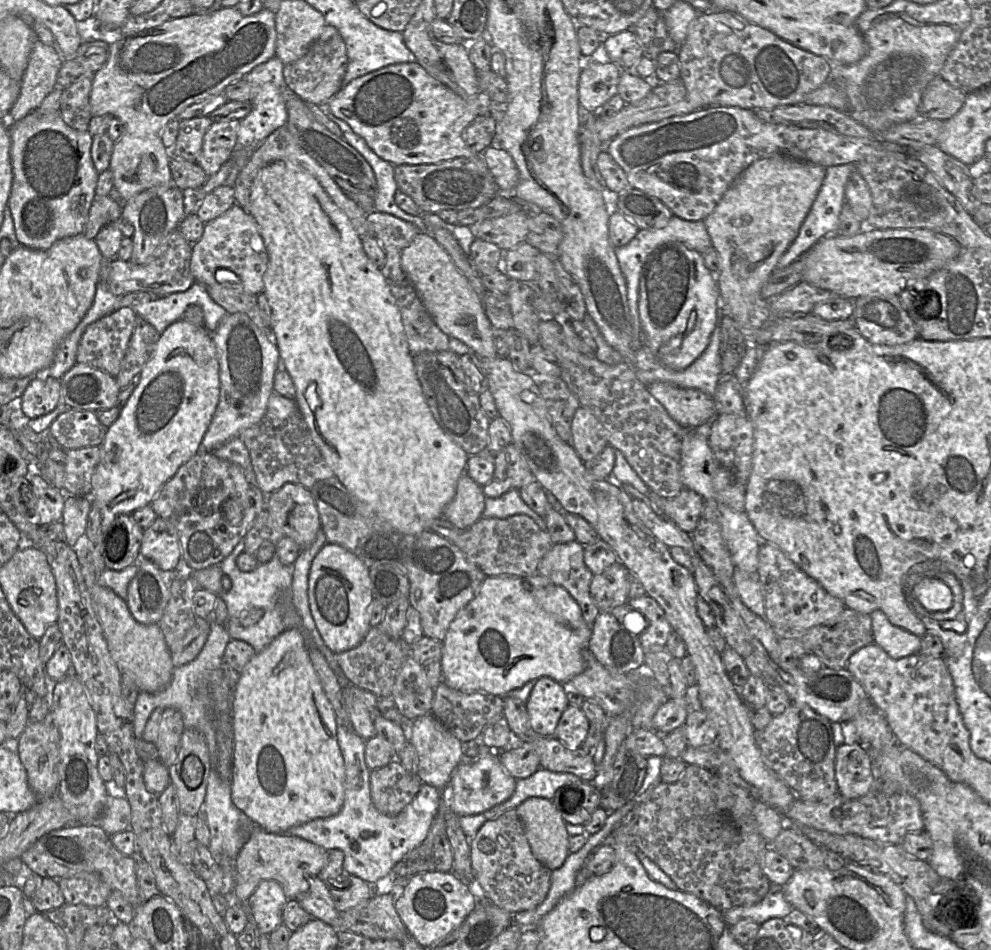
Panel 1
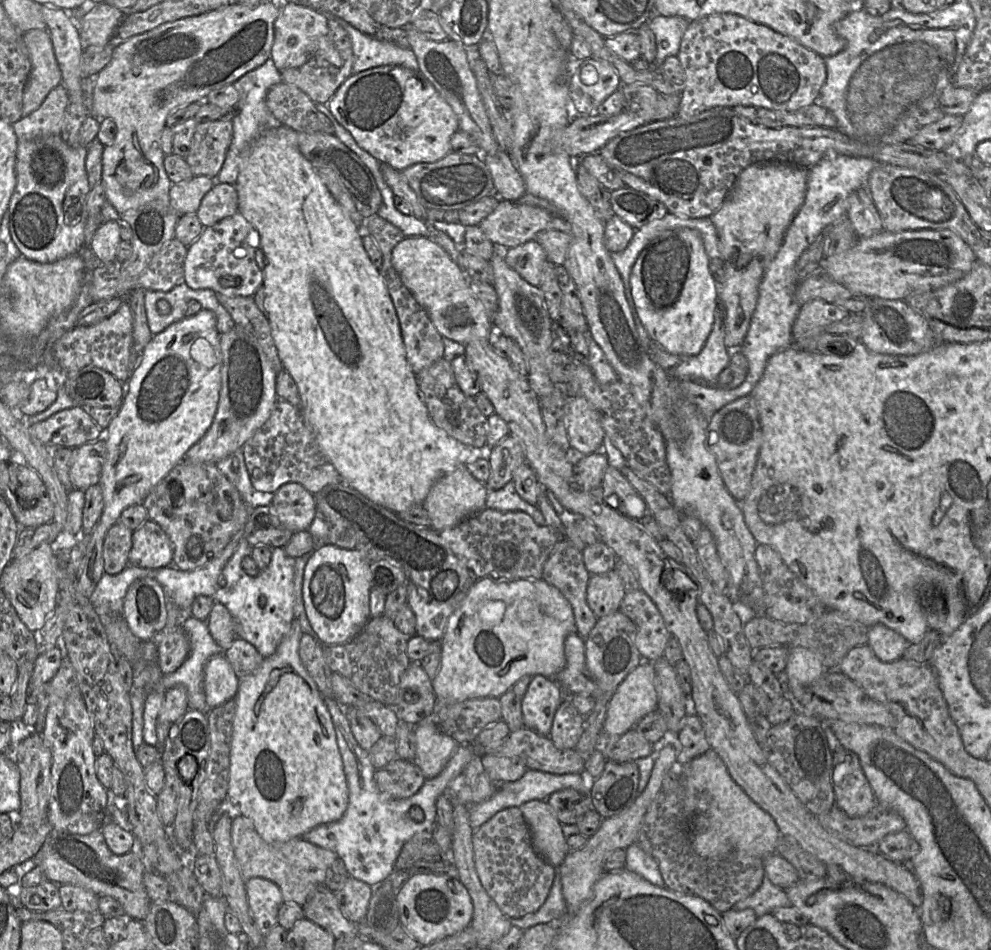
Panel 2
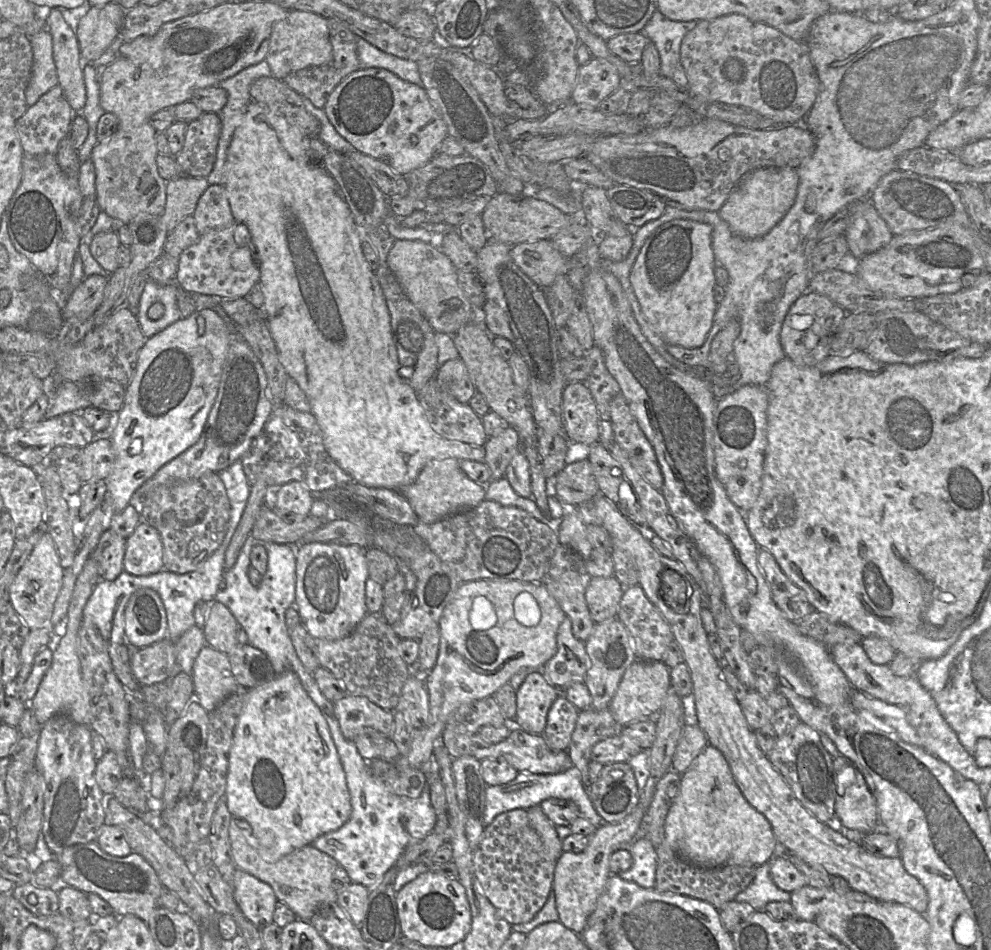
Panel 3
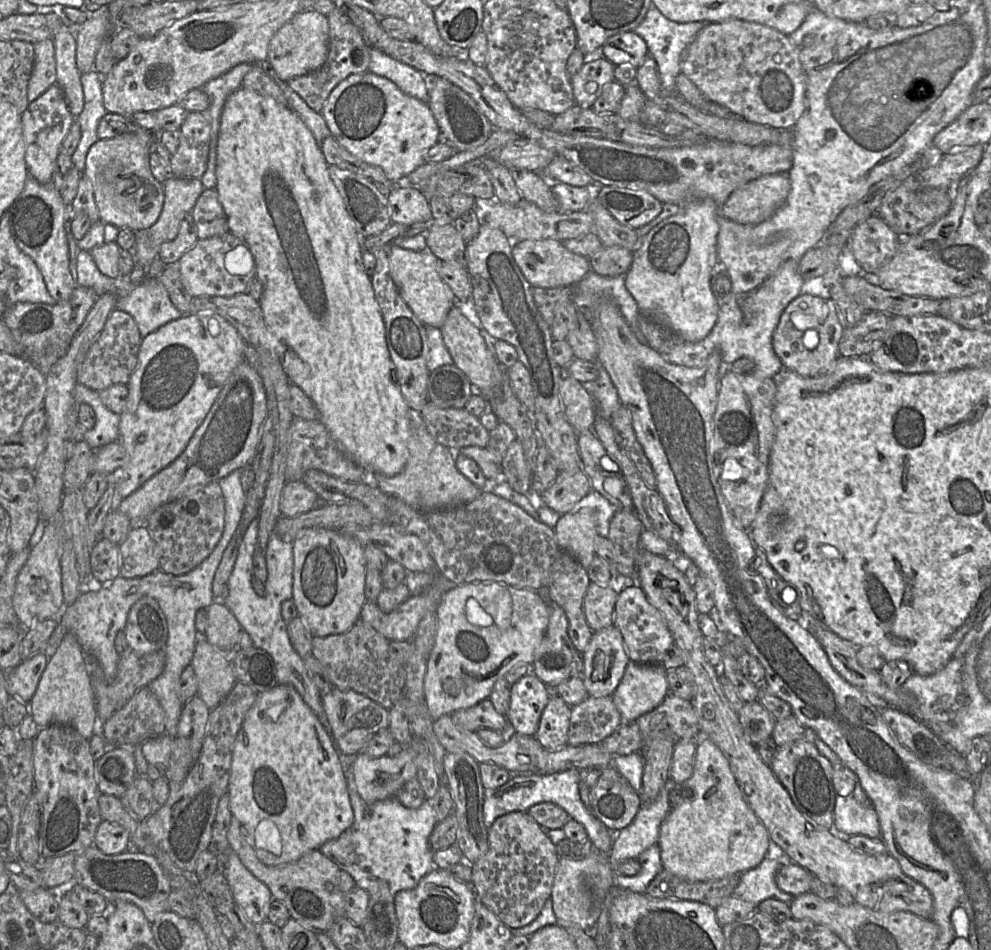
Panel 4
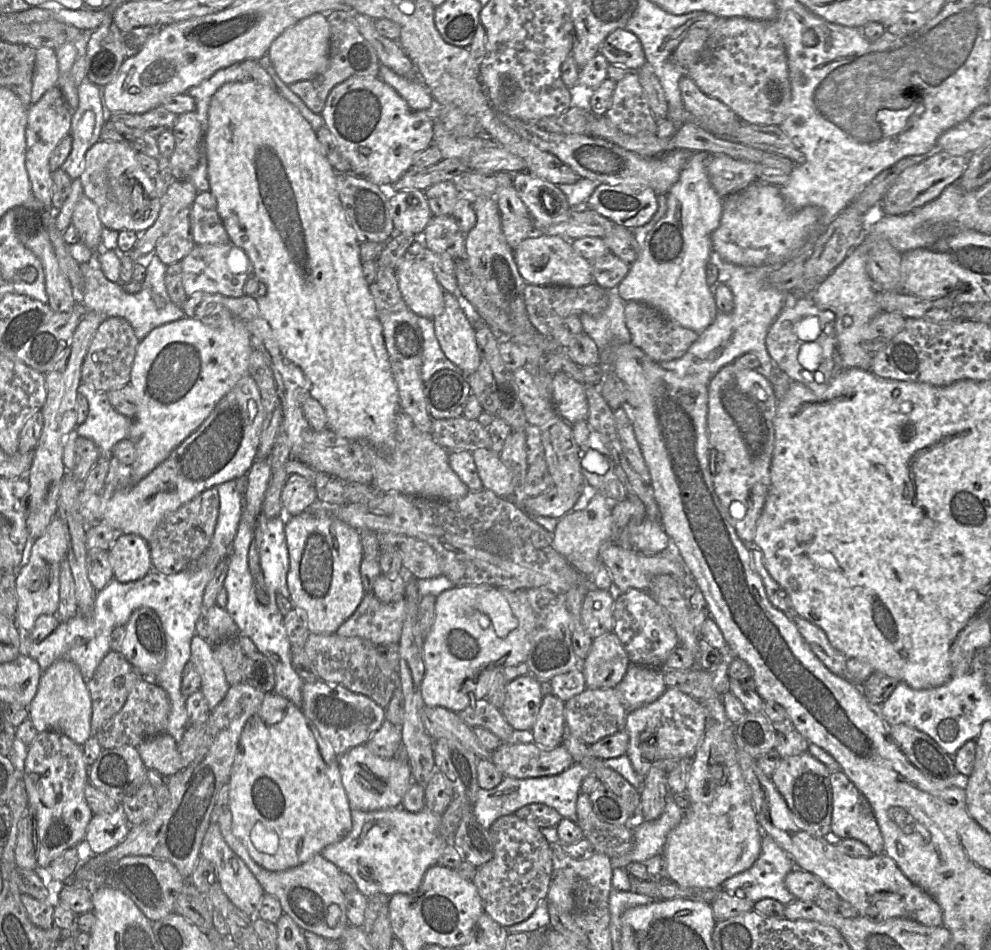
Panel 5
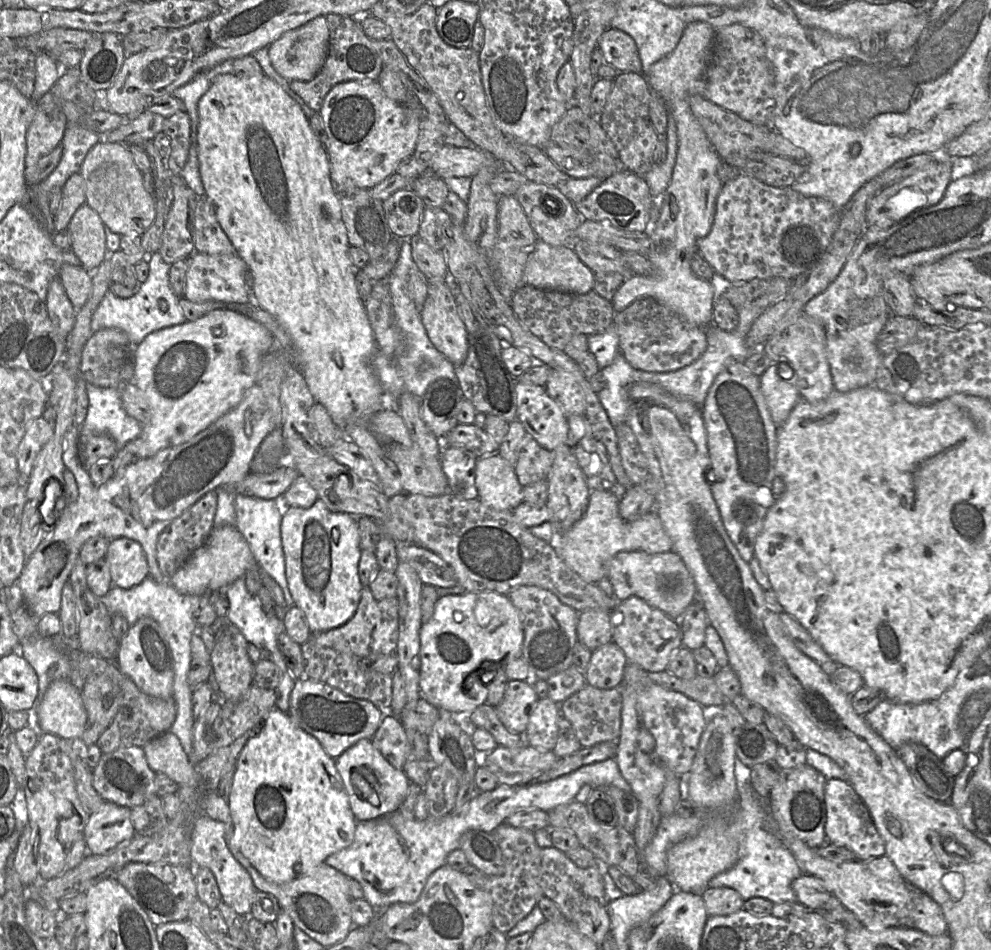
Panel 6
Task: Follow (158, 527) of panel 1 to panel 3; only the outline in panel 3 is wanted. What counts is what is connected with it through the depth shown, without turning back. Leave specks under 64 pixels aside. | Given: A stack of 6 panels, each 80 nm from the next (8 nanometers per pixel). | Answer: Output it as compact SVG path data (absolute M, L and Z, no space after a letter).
M141 521L126 539L123 570L136 576L159 572L163 567L163 544L156 528Z

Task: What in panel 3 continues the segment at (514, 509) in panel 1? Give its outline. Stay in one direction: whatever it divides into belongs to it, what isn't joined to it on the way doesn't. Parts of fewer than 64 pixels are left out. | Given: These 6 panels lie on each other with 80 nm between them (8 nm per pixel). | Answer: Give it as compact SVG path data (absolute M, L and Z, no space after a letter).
M505 477L491 480L488 483L486 486L486 499L495 501L502 506L521 508L539 521L549 521L548 517L541 512L534 499L518 495Z

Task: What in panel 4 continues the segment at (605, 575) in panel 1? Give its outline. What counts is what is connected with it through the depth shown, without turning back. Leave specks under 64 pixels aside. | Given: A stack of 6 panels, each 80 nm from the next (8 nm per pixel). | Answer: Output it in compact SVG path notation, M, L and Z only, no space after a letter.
M590 582L584 596L583 608L587 623L593 632L613 624L618 593L615 585L598 585Z

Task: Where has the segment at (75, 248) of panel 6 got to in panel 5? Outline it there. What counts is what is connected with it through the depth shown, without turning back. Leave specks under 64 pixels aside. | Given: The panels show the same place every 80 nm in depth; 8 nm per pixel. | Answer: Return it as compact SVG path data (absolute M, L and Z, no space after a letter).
M83 195L76 204L71 222L78 231L79 241L90 250L101 250L103 225L98 217L97 206Z

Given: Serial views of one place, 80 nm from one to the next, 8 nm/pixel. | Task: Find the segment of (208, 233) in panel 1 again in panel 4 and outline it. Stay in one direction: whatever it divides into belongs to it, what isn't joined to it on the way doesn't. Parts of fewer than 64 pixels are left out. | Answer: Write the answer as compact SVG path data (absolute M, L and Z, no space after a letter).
M230 231L225 234L198 240L179 260L178 268L185 290L193 297L221 296L232 297L247 292L249 282L256 277L255 267L248 274L232 275L225 267L225 255L244 241Z

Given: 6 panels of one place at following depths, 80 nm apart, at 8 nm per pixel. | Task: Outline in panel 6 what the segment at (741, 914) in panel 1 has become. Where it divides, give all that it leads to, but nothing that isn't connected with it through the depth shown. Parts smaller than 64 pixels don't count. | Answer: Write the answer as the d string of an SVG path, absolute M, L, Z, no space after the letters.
M757 822L747 832L741 846L741 857L738 862L725 872L715 876L707 888L729 887L735 889L744 899L760 897L776 903L798 903L799 899L793 891L792 882L804 874L795 856L785 846L780 836L772 834Z

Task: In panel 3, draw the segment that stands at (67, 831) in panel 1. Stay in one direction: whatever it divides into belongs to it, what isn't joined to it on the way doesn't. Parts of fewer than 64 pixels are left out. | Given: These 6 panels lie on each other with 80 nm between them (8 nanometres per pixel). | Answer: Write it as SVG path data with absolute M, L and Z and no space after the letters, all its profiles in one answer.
M97 841L67 847L55 855L61 865L60 882L85 894L96 894L108 902L116 916L134 915L146 924L155 909L163 885L154 868L138 853L115 857L104 852Z

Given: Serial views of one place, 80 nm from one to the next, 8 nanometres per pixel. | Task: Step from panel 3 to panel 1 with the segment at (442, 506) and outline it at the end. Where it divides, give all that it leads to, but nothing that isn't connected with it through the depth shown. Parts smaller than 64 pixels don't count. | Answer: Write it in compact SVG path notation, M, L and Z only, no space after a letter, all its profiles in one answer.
M467 473L458 480L456 493L445 507L442 518L459 529L466 529L483 517L485 509L483 489Z

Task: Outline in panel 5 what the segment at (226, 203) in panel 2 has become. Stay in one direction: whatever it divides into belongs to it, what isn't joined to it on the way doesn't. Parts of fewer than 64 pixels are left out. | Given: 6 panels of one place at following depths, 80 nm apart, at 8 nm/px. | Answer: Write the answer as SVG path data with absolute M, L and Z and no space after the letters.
M210 191L199 192L190 211L196 245L223 245L231 242L219 216L216 198Z

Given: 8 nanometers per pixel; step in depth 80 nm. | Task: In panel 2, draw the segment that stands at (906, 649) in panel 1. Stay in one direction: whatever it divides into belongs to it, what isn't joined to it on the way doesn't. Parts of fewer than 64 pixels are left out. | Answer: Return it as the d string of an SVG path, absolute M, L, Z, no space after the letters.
M875 624L869 628L867 645L882 662L893 662L902 658L911 643L885 625Z

